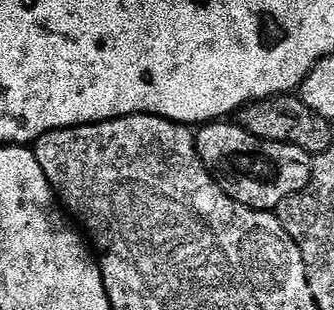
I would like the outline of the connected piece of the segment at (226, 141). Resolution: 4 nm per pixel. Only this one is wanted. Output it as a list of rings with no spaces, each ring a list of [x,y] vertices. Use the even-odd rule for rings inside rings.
[[[218,120],[204,123],[196,131],[197,151],[213,179],[221,185],[223,192],[231,196],[239,204],[252,210],[276,211],[283,200],[295,196],[300,190],[305,190],[313,175],[314,155],[303,148],[286,142],[268,142],[259,136],[251,136],[251,132],[244,130],[241,125],[233,120]]]

